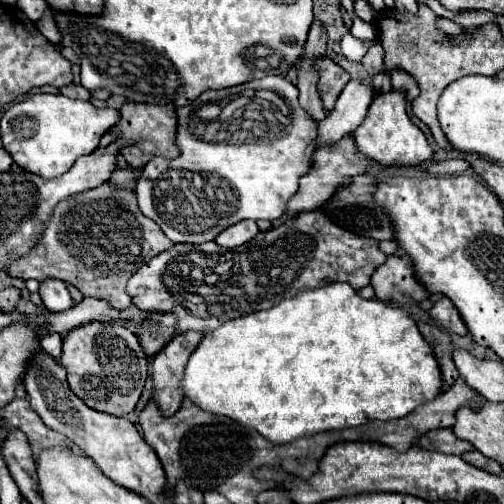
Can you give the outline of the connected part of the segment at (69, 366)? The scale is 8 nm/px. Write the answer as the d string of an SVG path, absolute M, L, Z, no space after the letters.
M92 320L70 330L64 338L60 364L66 368L70 390L92 410L112 416L126 416L136 408L148 378L148 358L142 354L138 338L118 322Z

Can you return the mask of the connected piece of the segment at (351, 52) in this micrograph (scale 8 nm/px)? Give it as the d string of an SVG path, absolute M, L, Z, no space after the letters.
M346 34L340 44L342 44L342 54L348 60L354 60L354 62L360 62L364 58L364 54L368 52L368 48L372 46L370 42L364 42L360 38L354 38L352 34Z

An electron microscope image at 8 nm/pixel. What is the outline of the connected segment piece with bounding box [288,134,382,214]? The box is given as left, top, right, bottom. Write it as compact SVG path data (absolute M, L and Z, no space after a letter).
M348 134L348 138L340 138L340 142L336 142L336 146L322 146L314 154L314 164L312 164L310 172L306 176L302 176L298 194L288 202L288 214L300 214L300 212L314 210L320 204L324 204L328 198L332 198L332 194L340 186L346 186L350 178L354 178L358 174L366 174L366 172L376 172L376 170L382 170L382 166L358 152L352 134Z

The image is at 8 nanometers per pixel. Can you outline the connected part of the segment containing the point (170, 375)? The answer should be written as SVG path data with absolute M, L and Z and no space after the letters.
M182 332L160 350L160 354L154 358L154 388L152 398L158 402L164 416L172 416L180 404L182 404L182 390L180 390L180 378L184 378L184 366L190 358L190 352L196 350L200 344L200 338L204 332Z

